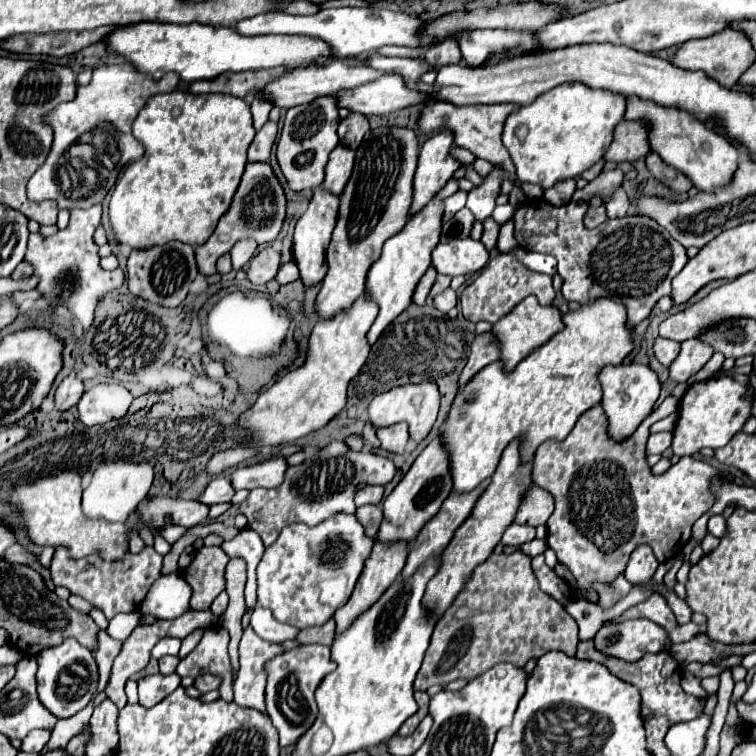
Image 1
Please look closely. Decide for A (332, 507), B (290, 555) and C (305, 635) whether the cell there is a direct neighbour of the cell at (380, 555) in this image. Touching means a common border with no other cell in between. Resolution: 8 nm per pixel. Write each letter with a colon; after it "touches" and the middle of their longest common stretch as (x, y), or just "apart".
A: apart
B: touches (357, 579)
C: touches (335, 625)

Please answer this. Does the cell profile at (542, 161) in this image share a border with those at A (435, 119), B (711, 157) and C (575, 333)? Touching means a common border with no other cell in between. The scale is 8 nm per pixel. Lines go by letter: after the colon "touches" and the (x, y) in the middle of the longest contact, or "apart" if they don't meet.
A: touches (506, 148)
B: touches (624, 108)
C: apart

